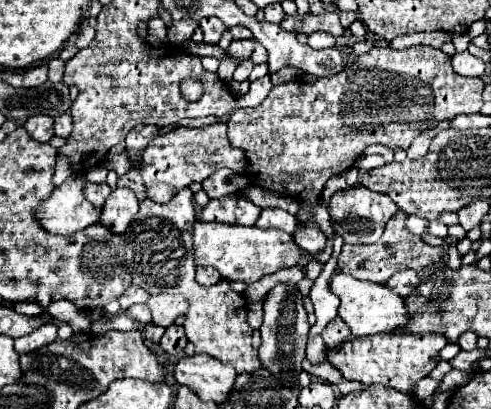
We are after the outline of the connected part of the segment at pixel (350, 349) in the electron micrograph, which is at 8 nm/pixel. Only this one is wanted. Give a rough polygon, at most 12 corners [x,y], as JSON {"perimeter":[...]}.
{"perimeter":[[373,334],[325,348],[347,380],[411,392],[441,334]]}

